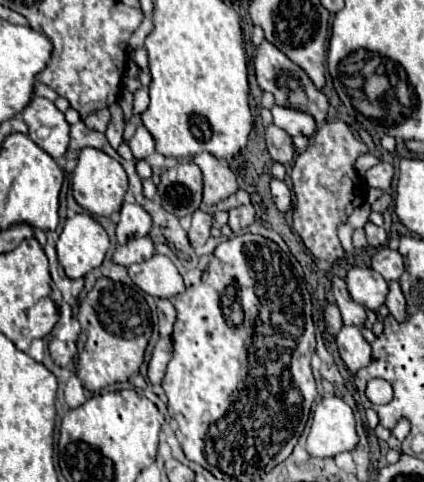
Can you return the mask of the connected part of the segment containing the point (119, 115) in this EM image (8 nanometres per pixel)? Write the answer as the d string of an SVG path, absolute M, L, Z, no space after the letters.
M114 104L114 106L110 106L110 112L112 112L112 118L110 118L110 122L108 122L108 128L106 128L106 138L108 138L108 142L110 142L110 146L112 148L118 148L120 144L122 144L122 130L124 130L124 112L122 112L122 108L118 106L118 104Z

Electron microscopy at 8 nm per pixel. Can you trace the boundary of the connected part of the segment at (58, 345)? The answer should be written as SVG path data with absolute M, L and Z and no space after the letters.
M52 338L50 344L48 344L48 350L50 350L52 360L54 360L60 368L70 368L70 364L72 364L72 360L74 360L74 354L72 354L72 350L68 348L66 342L60 342L58 338Z

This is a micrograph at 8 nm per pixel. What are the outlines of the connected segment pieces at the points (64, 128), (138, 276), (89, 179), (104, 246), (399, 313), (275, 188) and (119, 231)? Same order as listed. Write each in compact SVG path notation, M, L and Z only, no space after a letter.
M34 96L30 106L22 112L22 120L28 126L28 136L54 160L64 156L70 144L70 124L54 102Z
M154 254L146 262L132 264L128 268L128 274L136 286L140 286L146 294L154 298L174 298L184 292L180 272L172 264L172 260L162 254Z
M84 148L80 152L78 166L72 172L72 196L84 210L88 210L94 216L110 218L114 212L120 210L126 190L128 190L128 178L120 162L116 162L114 158L96 148Z
M90 214L68 218L58 238L58 262L68 278L82 278L98 268L110 248L106 230Z
M388 282L390 284L390 292L388 292L388 300L386 306L390 310L390 314L398 320L398 322L406 322L408 314L406 314L406 300L402 296L402 290L398 286L398 282Z
M272 176L272 180L270 180L270 192L272 192L272 198L274 198L276 208L280 212L288 212L290 210L290 202L292 202L288 186L282 180L278 180L278 178Z
M140 204L122 206L120 222L116 226L116 238L120 244L126 244L130 238L148 236L150 228L152 228L152 218Z

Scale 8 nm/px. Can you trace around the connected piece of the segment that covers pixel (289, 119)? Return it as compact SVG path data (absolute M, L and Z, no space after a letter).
M274 106L272 108L274 114L274 124L282 130L286 130L290 136L296 134L304 134L304 136L312 136L316 130L316 122L310 114L296 110L296 108L284 108L284 106Z

